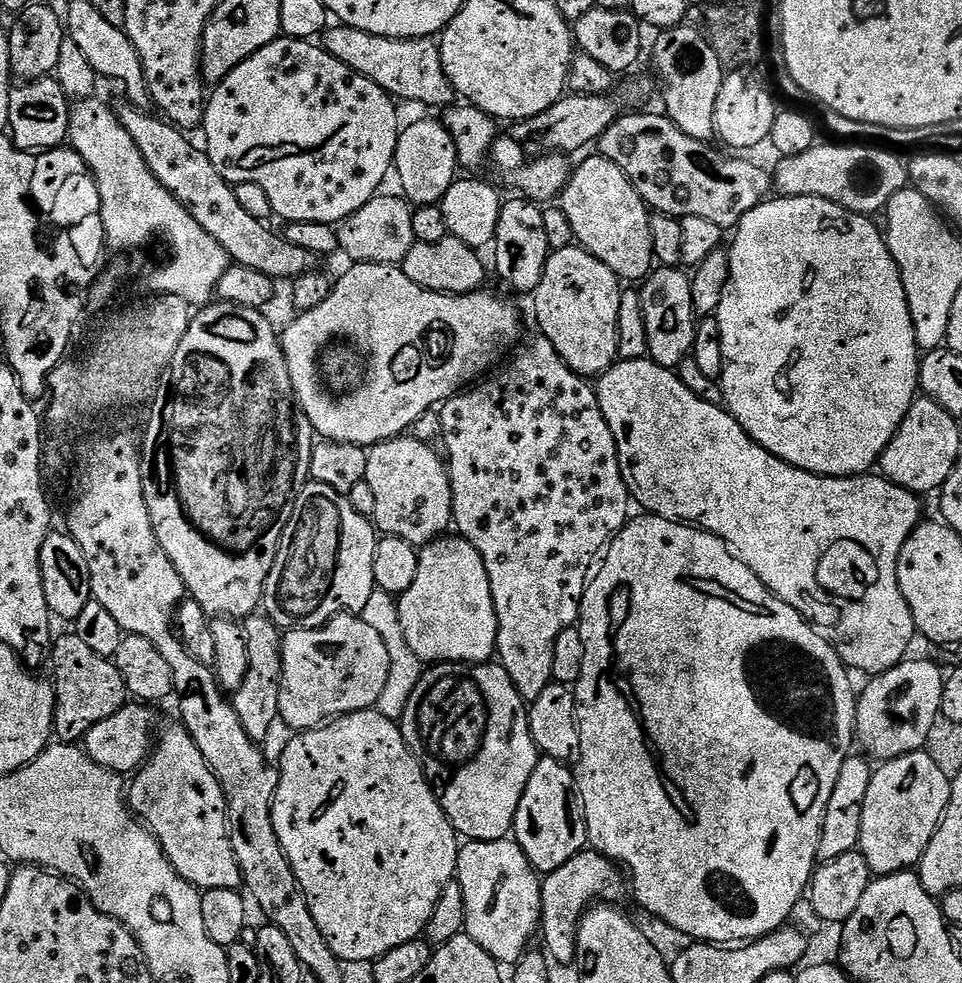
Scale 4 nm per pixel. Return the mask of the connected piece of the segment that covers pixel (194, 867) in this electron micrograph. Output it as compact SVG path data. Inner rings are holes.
M175 723L164 733L163 731L159 733L144 767L131 777L132 784L130 780L126 788L128 807L155 836L166 858L174 866L174 870L179 876L186 878L186 882L201 890L239 889L242 884L240 867L228 833L228 803L224 797L224 791L218 778L210 770L206 758L202 758L202 750L198 750L194 738L190 738L183 723Z

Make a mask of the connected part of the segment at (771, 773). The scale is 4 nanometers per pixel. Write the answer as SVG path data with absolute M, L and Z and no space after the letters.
M640 514L640 517L629 519L624 528L608 545L602 556L602 563L598 571L589 579L588 587L584 589L584 597L580 603L580 618L578 627L582 634L582 646L586 646L586 658L582 658L582 674L574 686L576 693L576 721L580 723L580 754L578 763L574 768L576 778L576 791L578 793L578 804L584 813L584 821L588 827L588 844L600 855L608 857L609 860L626 869L630 877L630 892L636 895L636 900L652 916L657 916L664 924L669 924L676 932L681 932L692 942L703 942L706 944L718 944L721 946L736 946L741 942L761 940L763 936L777 932L779 928L785 927L796 908L800 899L805 899L812 882L812 873L817 867L818 861L816 851L820 841L822 830L822 818L826 814L826 802L830 802L830 793L834 791L834 782L838 782L838 770L842 770L842 762L853 751L854 737L856 735L856 702L857 696L854 690L850 690L849 668L838 658L836 651L817 634L816 629L805 620L794 606L786 606L764 585L746 566L741 562L735 552L723 544L718 537L709 532L703 532L691 524L682 524L678 520L667 520L661 516L651 514Z

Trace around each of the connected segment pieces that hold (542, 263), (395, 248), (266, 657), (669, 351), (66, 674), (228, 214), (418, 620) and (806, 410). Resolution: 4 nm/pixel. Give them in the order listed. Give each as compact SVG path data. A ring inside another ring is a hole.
M527 198L519 199L505 199L500 205L498 230L494 241L496 272L510 287L532 294L542 282L550 249L546 242L546 222L541 205Z
M378 194L358 210L350 219L343 221L337 236L341 253L345 253L353 263L401 265L415 244L413 238L413 209L403 197Z
M253 614L243 621L246 642L250 650L250 666L246 670L246 682L234 694L236 713L251 740L263 742L269 727L275 719L280 718L280 675L282 674L282 658L280 657L280 646L282 643L281 629L277 628L267 615Z
M676 266L657 267L639 289L642 314L646 318L648 356L655 364L673 370L679 369L681 362L691 357L698 323L689 273L680 270Z
M75 634L57 635L53 639L51 664L50 680L56 690L54 736L57 741L66 744L83 741L91 728L98 726L98 722L106 722L106 718L124 707L129 699L128 687L115 663L107 656L94 654L94 650Z
M131 106L119 109L118 115L158 182L186 208L195 222L206 230L206 234L210 234L210 238L222 246L233 265L258 270L276 282L291 282L297 276L307 276L317 271L318 257L310 254L310 250L301 250L284 239L283 235L276 233L275 236L265 221L250 218L250 214L238 206L235 187L227 184L222 174L218 174L207 151L203 147L195 148L181 129L155 115L144 116L148 114Z
M443 536L425 545L420 551L418 573L412 586L399 597L400 621L410 642L410 650L425 665L475 666L489 663L496 656L496 607L490 590L489 575L481 555L472 543L461 536Z
M780 196L754 206L754 210L741 218L734 229L736 237L732 244L730 240L728 248L730 278L722 294L722 302L714 313L718 330L722 330L724 369L718 383L724 391L723 407L740 423L742 430L746 430L746 434L758 442L758 446L798 470L819 476L862 476L871 473L886 446L890 446L894 434L898 434L898 426L902 426L910 406L918 399L922 352L916 347L906 290L888 249L885 233L881 229L879 232L868 220L871 219L867 215L852 212L817 196Z

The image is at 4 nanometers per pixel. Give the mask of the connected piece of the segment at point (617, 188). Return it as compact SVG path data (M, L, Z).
M593 154L571 169L568 184L558 197L574 230L576 244L601 260L621 281L643 281L653 271L650 209L634 186L605 156Z

